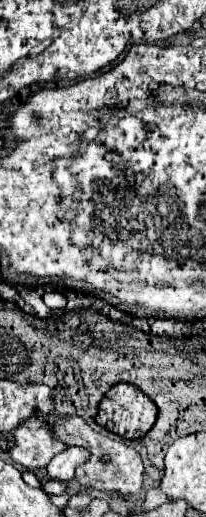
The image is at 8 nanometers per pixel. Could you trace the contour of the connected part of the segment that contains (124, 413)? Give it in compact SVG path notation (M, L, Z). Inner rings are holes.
M113 386L99 404L95 422L113 434L135 440L143 438L157 418L157 406L135 386Z

